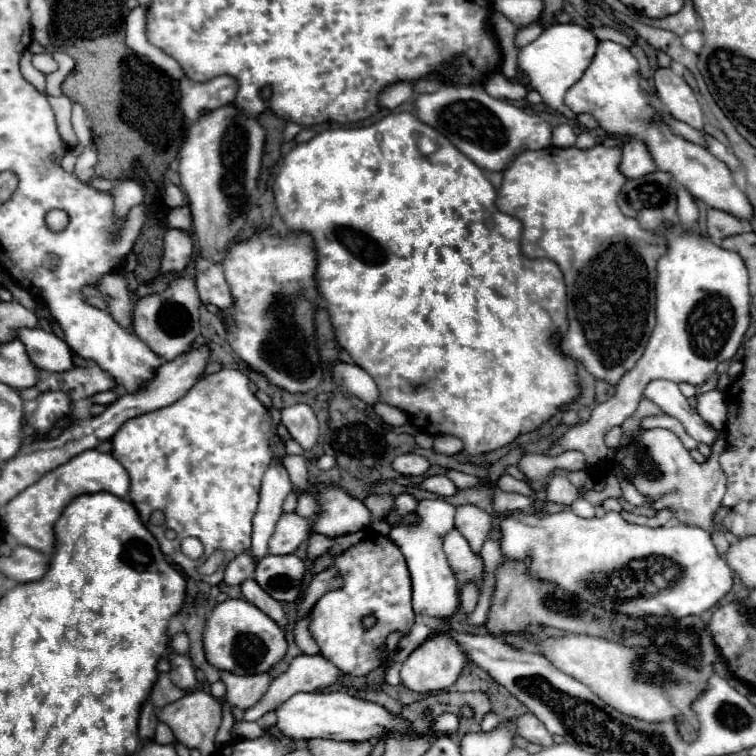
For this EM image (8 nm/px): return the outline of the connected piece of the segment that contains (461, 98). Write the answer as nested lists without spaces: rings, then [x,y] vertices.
[[[443,83],[435,93],[419,93],[413,107],[423,123],[437,129],[475,165],[487,171],[503,171],[525,145],[527,149],[543,149],[551,145],[549,123],[537,115],[525,113],[509,101],[491,97],[483,85],[455,87],[453,83]]]

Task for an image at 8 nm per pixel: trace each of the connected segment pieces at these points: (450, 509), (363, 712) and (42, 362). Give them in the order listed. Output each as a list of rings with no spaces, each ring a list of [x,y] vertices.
[[[423,499],[415,509],[421,517],[415,527],[393,527],[389,539],[403,551],[413,581],[413,609],[431,619],[451,619],[459,611],[459,585],[443,555],[441,539],[453,529],[455,507],[445,499]]]
[[[337,691],[337,693],[297,693],[279,705],[275,709],[275,715],[277,715],[277,721],[275,721],[273,729],[291,737],[291,739],[325,737],[325,739],[337,739],[337,741],[371,741],[373,737],[387,739],[389,735],[411,737],[411,739],[423,737],[399,713],[393,713],[377,703],[355,699],[343,691]]]
[[[23,329],[19,331],[19,341],[27,347],[31,361],[49,373],[65,373],[73,369],[73,353],[69,345],[55,333],[43,329]]]

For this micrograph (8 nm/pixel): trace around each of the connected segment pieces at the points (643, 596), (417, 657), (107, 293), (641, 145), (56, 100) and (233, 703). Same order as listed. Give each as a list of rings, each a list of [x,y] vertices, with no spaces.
[[[571,511],[537,517],[511,513],[501,521],[503,559],[531,557],[529,571],[555,581],[585,599],[613,605],[625,615],[701,615],[733,587],[733,569],[711,545],[711,535],[693,525],[673,523],[657,529],[627,523],[619,513],[583,519]]]
[[[437,635],[437,637],[427,639],[417,651],[413,651],[407,657],[407,661],[401,665],[403,667],[401,679],[403,679],[403,685],[409,687],[411,691],[435,693],[435,691],[449,689],[457,681],[465,663],[467,663],[467,659],[465,659],[463,651],[457,647],[457,643],[451,641],[447,635]]]
[[[107,273],[103,275],[95,289],[103,295],[107,303],[107,311],[121,327],[131,327],[131,297],[127,291],[127,281],[119,273]]]
[[[633,139],[623,145],[623,157],[621,157],[619,169],[627,179],[637,179],[639,175],[647,175],[647,173],[655,171],[657,165],[655,165],[645,141]]]
[[[45,95],[45,97],[51,103],[53,113],[57,117],[57,129],[59,129],[59,135],[61,135],[63,143],[67,147],[75,147],[77,145],[77,137],[75,137],[73,127],[71,127],[71,109],[73,109],[71,99],[65,97],[65,95],[61,95],[61,97],[49,97],[49,95]]]
[[[227,671],[221,673],[221,681],[227,687],[225,701],[229,707],[239,707],[241,711],[253,707],[271,683],[269,675],[231,675]]]

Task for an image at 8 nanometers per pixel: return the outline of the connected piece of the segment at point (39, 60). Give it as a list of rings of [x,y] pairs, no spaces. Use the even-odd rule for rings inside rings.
[[[33,55],[33,67],[47,75],[47,73],[53,73],[57,69],[57,63],[51,55]]]

